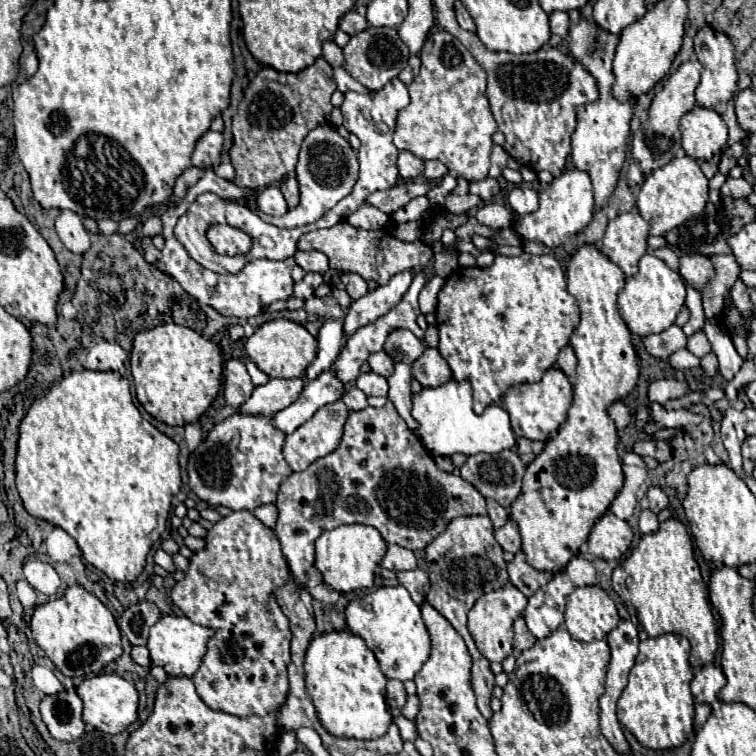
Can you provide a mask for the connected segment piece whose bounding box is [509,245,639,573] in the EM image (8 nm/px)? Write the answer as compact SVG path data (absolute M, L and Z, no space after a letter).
M583 245L571 255L567 265L567 289L571 295L575 295L581 311L581 321L571 335L571 345L579 359L573 387L575 397L567 413L565 425L557 431L555 437L547 441L545 449L527 465L527 473L523 477L523 493L509 509L511 517L517 521L521 529L523 551L527 555L527 561L541 571L551 573L563 571L563 567L579 553L579 547L587 541L595 521L609 509L611 501L623 487L623 465L617 453L617 431L613 421L607 417L607 407L615 399L627 395L635 387L639 377L637 355L631 343L631 331L627 329L623 317L617 311L617 293L621 291L623 285L625 285L623 271L615 263L611 263L611 259L607 259L597 247Z

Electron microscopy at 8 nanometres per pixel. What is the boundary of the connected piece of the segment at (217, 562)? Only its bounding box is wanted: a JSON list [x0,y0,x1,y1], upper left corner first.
[171,511,291,717]

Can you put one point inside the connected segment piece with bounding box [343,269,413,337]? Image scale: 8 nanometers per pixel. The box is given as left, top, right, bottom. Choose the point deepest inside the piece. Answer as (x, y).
(366, 309)

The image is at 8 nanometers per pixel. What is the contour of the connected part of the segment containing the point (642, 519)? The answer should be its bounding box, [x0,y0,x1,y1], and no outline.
[639,509,659,535]

